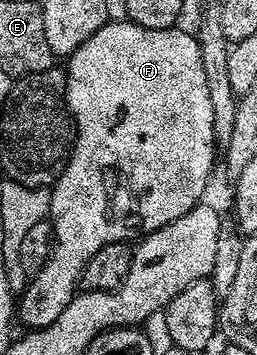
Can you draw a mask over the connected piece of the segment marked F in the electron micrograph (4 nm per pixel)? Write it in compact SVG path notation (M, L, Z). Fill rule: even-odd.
M110 19L107 21L106 25L100 27L94 35L88 39L84 39L84 43L80 43L76 47L74 53L72 53L64 65L64 72L66 74L66 92L64 94L64 104L67 109L70 110L70 115L74 119L74 128L76 130L74 134L74 147L70 150L70 162L66 164L66 170L58 177L58 180L54 182L50 192L50 214L48 220L54 227L54 244L50 251L49 259L44 263L44 267L38 273L33 274L27 280L26 287L16 301L16 317L20 322L23 321L26 324L25 328L27 330L32 329L43 329L48 327L48 323L54 322L60 314L64 311L64 307L68 307L68 303L72 303L74 294L79 288L80 282L82 280L82 272L84 267L88 263L88 259L92 259L92 255L96 255L96 251L100 251L100 247L104 247L108 243L116 243L117 241L125 241L127 243L133 242L135 239L141 239L148 233L155 233L158 229L163 229L168 223L172 223L176 219L180 219L180 215L188 215L188 211L192 211L200 202L203 200L202 197L206 193L206 184L210 181L210 172L214 169L214 153L216 154L216 146L213 137L213 115L212 115L212 104L208 95L208 84L207 76L204 75L204 66L201 63L201 47L198 45L197 36L193 32L185 33L182 27L175 27L173 29L153 29L152 27L140 27L136 23L132 23L129 19L121 19L122 21L115 21L115 19Z

